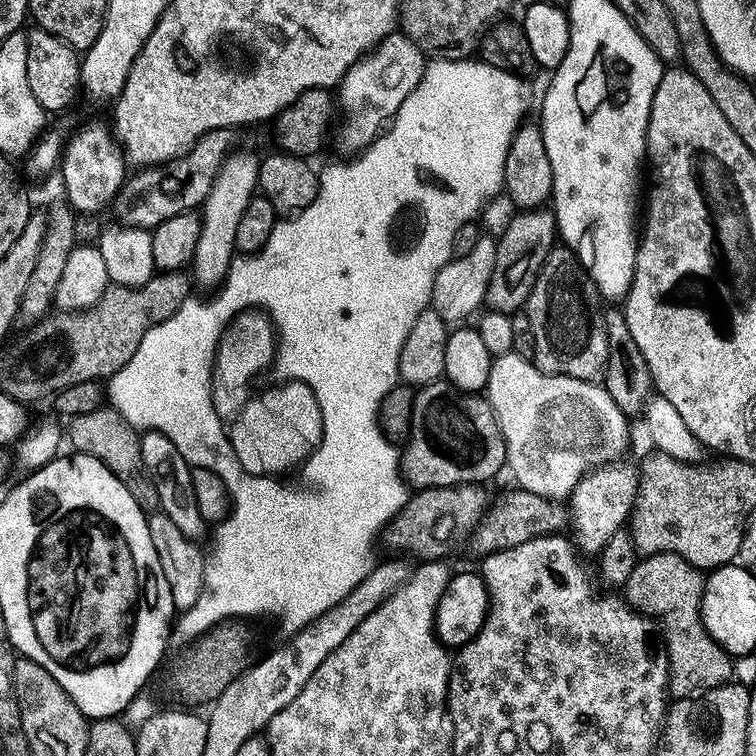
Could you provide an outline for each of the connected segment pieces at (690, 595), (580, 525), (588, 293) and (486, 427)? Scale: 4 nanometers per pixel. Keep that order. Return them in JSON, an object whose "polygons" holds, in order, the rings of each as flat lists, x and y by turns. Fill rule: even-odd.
{"polygons":[[[659,552,637,559,634,574,630,574,622,589,628,603,655,621,659,631,660,628,664,631,664,644,668,647,666,672,670,677,671,695,673,692,676,698,687,697,695,688,720,688,734,676,733,657,709,634,700,617,705,579,705,573,686,558,673,552]],[[628,462,606,464,602,468,594,468,578,482,578,486,570,497,570,532,574,544,581,553,598,554,629,523,633,508,636,507,636,491,640,488,640,473]],[[556,246,549,252,534,282,534,290,530,290,526,311,534,334,534,354,531,361,538,370,555,376,569,376,593,382,603,377,608,364,606,308,602,303,600,292,596,289,595,282,589,278,584,267,567,247]],[[447,382,425,384,414,395,412,429,402,448,402,476,413,489,441,488,458,484,484,484,506,468,506,442,498,418,483,395,464,392]]]}

